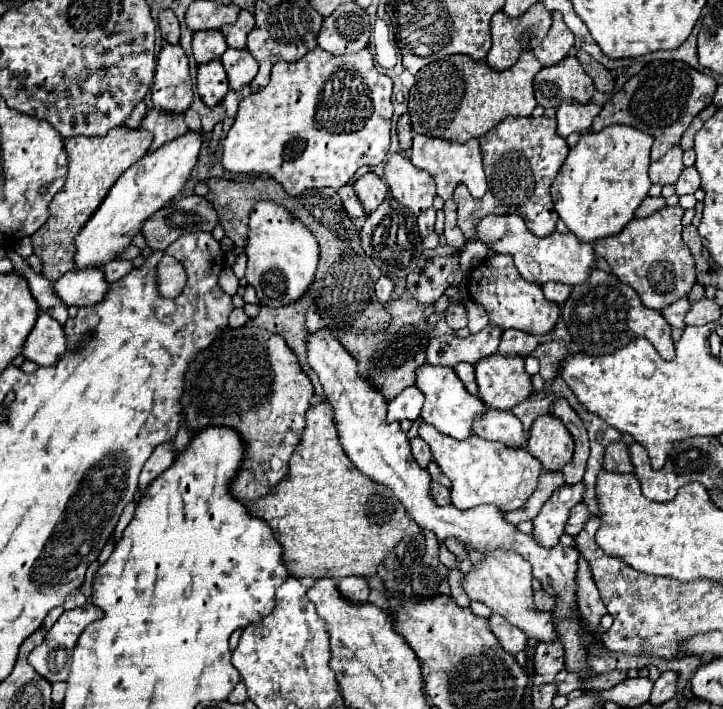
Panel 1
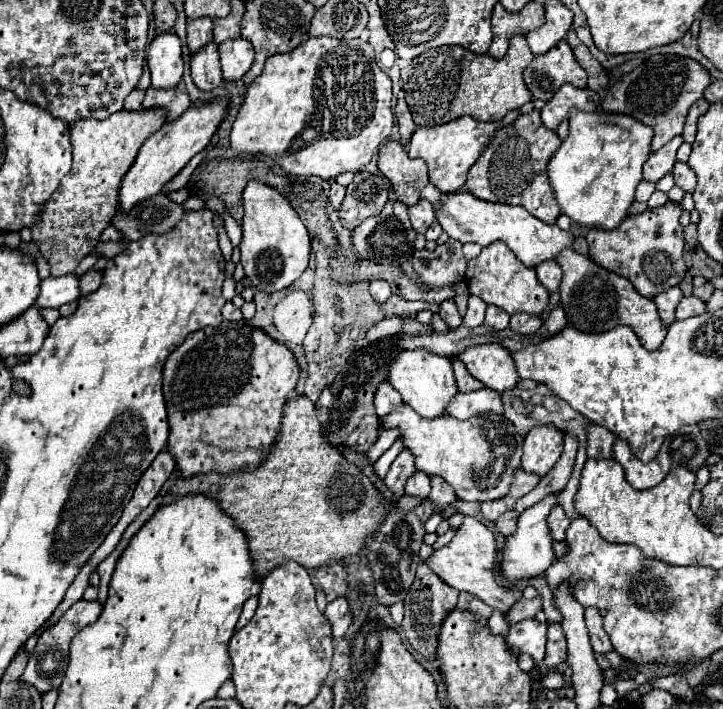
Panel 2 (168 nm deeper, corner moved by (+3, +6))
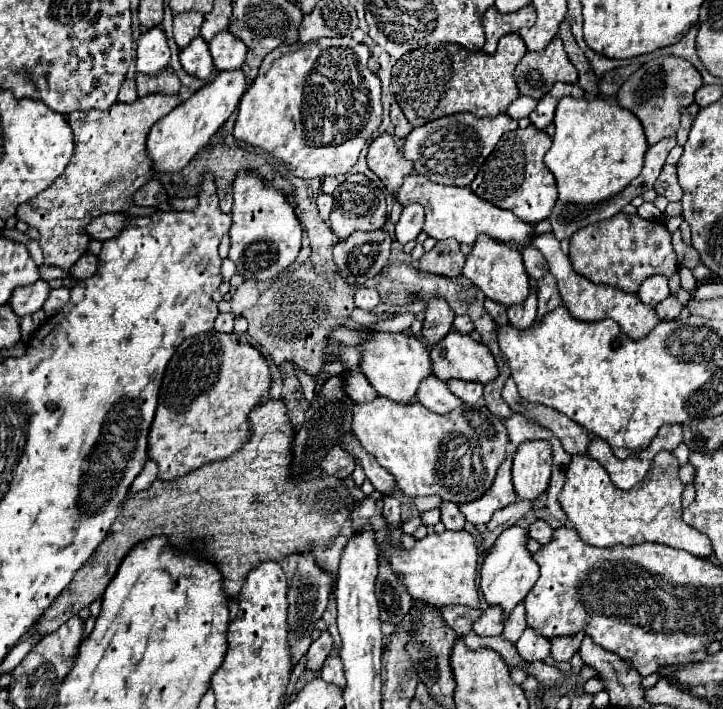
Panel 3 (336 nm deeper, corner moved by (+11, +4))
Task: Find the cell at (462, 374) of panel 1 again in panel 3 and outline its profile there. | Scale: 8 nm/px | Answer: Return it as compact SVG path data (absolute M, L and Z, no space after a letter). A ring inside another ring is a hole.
M448 379L446 381L448 389L458 395L464 403L474 405L478 403L478 399L482 397L482 385L480 383L472 383L472 381L460 381L460 379Z

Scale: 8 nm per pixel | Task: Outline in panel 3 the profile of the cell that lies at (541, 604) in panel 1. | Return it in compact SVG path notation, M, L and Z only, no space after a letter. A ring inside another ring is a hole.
M492 605L488 607L482 617L474 623L474 631L482 637L488 635L500 635L504 629L504 611L500 605Z

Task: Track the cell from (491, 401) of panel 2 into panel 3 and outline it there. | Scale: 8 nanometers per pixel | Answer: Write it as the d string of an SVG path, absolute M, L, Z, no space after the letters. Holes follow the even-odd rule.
M434 375L424 379L416 397L424 407L428 407L430 411L440 413L440 415L448 415L450 411L454 411L462 405L462 399L452 395L452 391L448 391L446 383Z

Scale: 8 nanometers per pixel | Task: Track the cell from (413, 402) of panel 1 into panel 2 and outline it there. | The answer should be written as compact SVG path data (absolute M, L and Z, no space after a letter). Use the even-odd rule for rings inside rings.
M384 383L384 385L380 385L378 389L376 389L376 397L374 397L374 407L376 407L376 413L378 413L378 417L384 417L384 415L388 415L396 405L400 405L402 403L402 397L400 397L400 393L392 387L392 385L388 385L388 383Z

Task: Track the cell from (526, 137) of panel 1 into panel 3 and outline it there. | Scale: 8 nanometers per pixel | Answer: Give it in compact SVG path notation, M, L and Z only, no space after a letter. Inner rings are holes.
M532 123L526 129L518 127L506 133L476 173L476 179L470 183L470 189L484 201L514 211L516 217L526 223L540 223L548 219L558 199L554 175L546 169L542 161L550 145L552 139L544 131L536 129Z

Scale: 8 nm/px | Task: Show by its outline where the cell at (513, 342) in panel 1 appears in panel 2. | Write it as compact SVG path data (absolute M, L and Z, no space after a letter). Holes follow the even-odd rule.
M514 313L510 319L510 329L516 333L536 333L542 325L542 317L540 315L528 315L528 313Z

